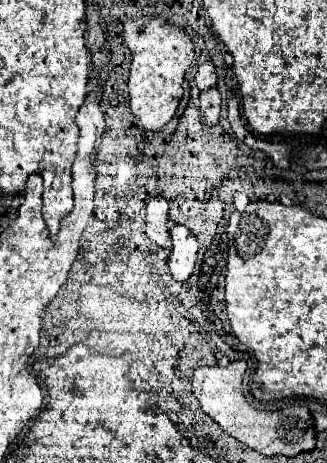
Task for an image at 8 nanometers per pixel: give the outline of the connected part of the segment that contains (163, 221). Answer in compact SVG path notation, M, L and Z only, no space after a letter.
M153 196L149 202L147 202L147 212L145 212L145 236L149 238L153 243L158 245L161 249L158 252L162 252L162 249L168 249L171 252L172 242L169 235L169 218L167 218L167 210L169 210L169 204L163 196Z

